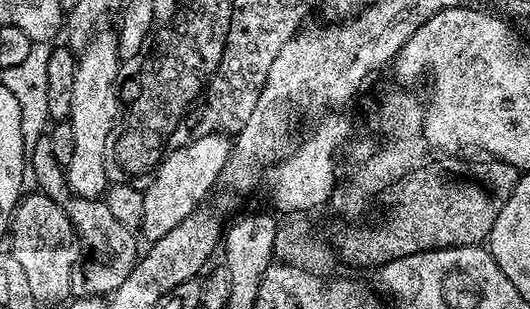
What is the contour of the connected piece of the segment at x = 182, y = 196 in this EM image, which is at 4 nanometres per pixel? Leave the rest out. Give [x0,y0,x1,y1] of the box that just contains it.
[140,133,232,242]

